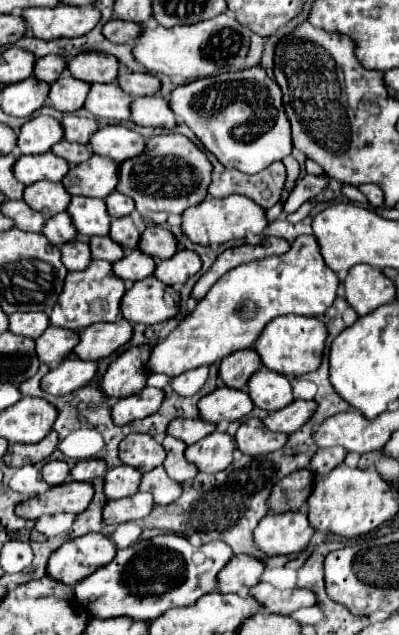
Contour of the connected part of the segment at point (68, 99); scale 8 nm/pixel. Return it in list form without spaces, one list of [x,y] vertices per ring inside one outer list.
[[[59,77],[49,85],[49,105],[61,113],[75,113],[85,103],[85,93],[89,93],[89,83],[77,81],[73,77]]]

